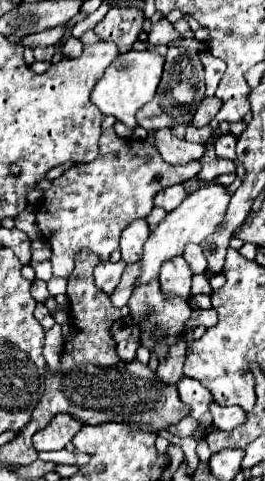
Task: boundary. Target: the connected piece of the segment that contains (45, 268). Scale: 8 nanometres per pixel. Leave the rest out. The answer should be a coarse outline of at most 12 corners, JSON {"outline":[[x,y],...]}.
{"outline":[[29,262],[35,276],[43,282],[51,280],[49,262]]}

